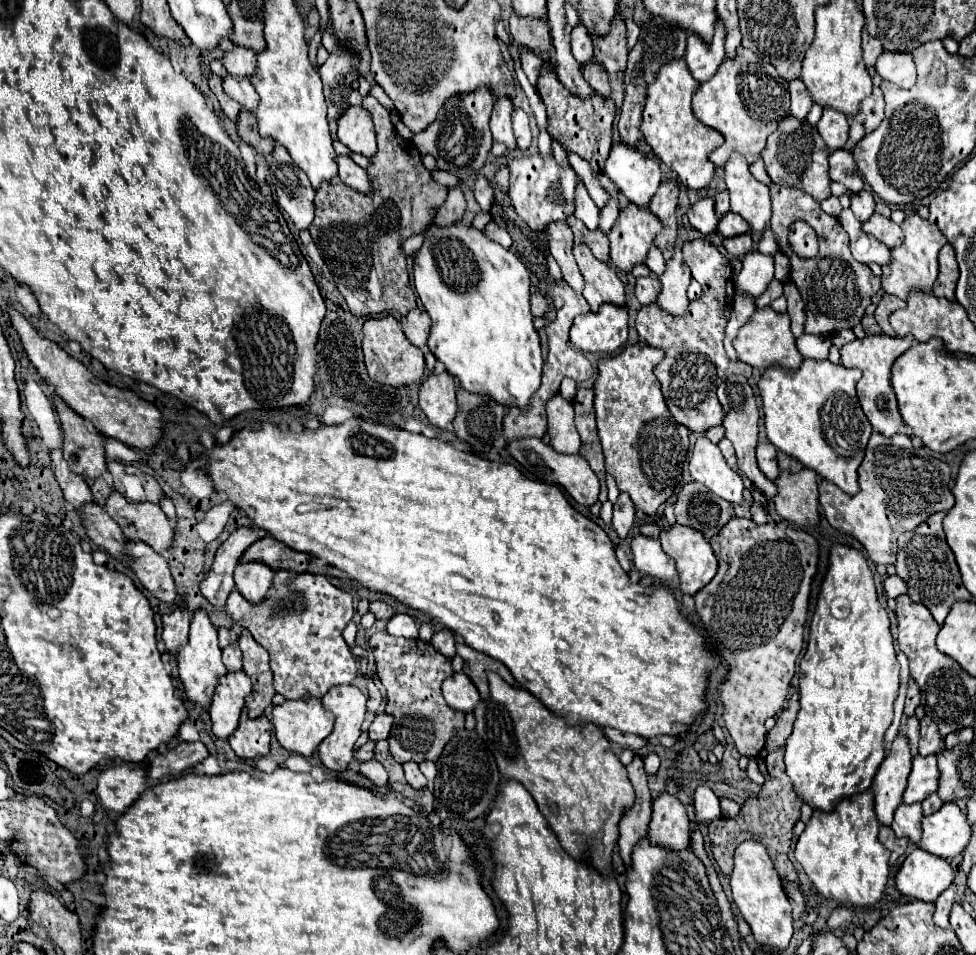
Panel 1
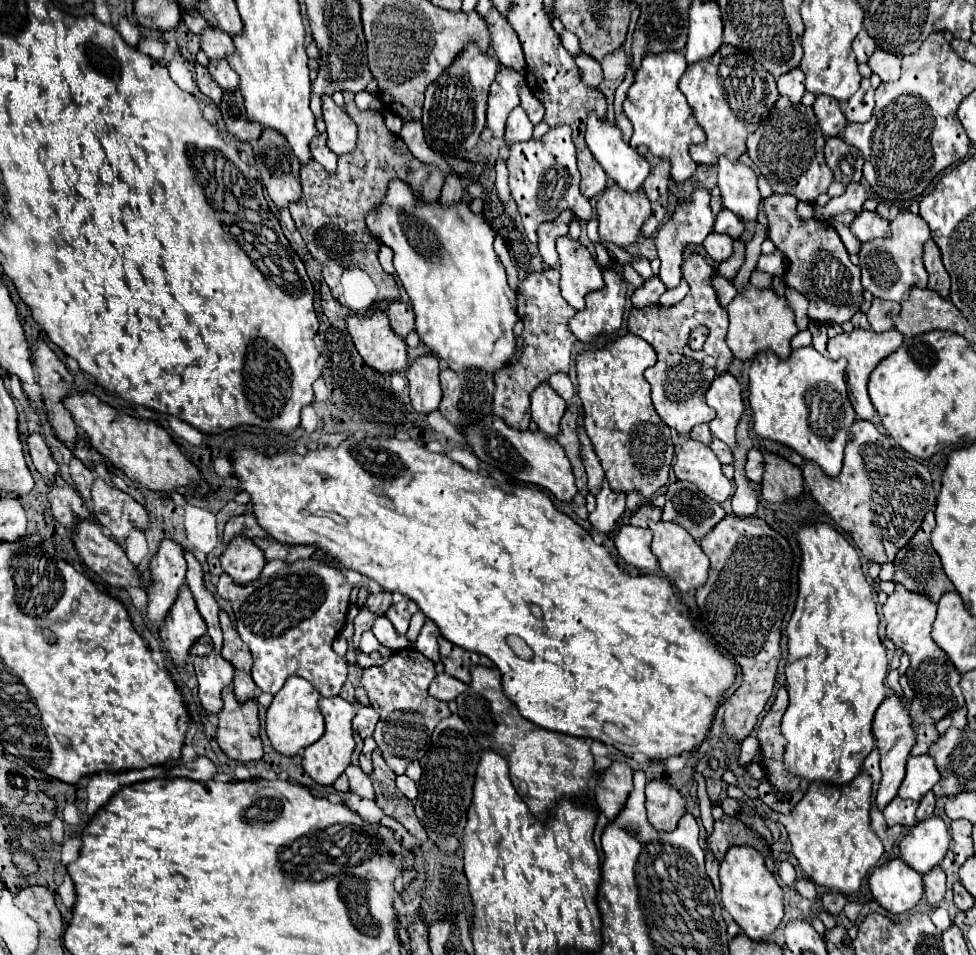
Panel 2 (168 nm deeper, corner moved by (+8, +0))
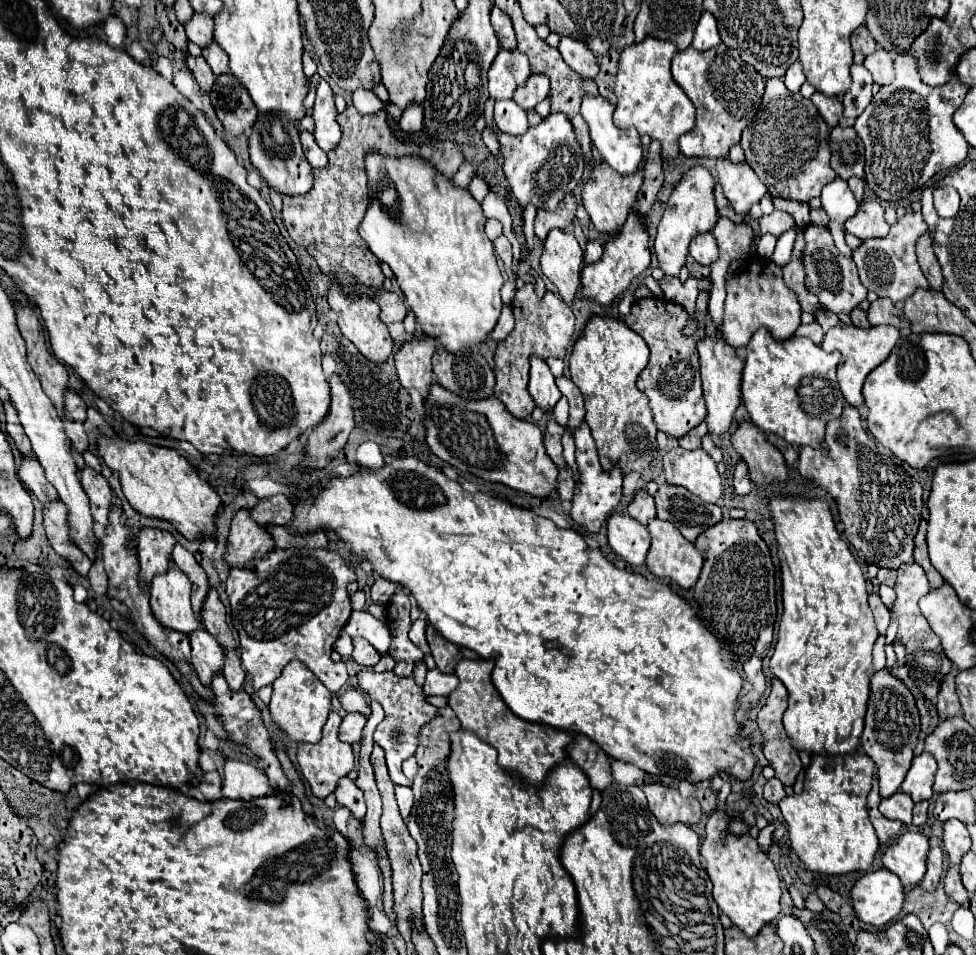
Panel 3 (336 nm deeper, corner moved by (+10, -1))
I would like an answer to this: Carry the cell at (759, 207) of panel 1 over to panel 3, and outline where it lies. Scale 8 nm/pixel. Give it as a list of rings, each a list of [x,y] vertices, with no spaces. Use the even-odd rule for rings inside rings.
[[[718,159],[718,181],[736,213],[748,213],[754,203],[766,195],[766,185],[756,177],[750,165],[736,165],[730,159]]]

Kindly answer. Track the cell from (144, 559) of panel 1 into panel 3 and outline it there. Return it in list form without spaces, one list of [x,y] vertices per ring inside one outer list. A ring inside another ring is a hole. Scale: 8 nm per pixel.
[[[54,501],[54,503],[44,507],[44,529],[46,529],[50,545],[80,575],[86,577],[94,563],[82,551],[78,551],[78,545],[74,545],[74,541],[70,541],[70,529],[68,527],[70,527],[68,509],[66,509],[66,505],[62,505],[62,501]]]

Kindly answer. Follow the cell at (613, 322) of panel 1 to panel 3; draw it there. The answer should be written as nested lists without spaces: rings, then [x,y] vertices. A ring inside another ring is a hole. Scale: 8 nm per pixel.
[[[630,211],[630,217],[626,225],[620,229],[620,233],[606,243],[602,259],[582,269],[580,295],[584,301],[594,301],[602,307],[610,307],[612,301],[620,297],[628,289],[632,279],[638,277],[648,265],[650,265],[650,249],[648,249],[648,233],[644,221],[636,211]]]

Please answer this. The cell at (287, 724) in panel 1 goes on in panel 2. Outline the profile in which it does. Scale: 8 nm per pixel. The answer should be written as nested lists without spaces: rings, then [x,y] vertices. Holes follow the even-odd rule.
[[[290,676],[282,690],[274,694],[274,700],[266,712],[266,732],[272,746],[284,756],[296,756],[300,750],[308,748],[324,734],[324,718],[318,710],[320,692],[304,678]]]

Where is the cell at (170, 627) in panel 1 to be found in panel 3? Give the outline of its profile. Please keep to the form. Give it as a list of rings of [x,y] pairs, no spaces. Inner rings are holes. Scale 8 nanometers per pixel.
[[[152,527],[140,531],[138,535],[138,561],[140,561],[138,581],[142,587],[148,587],[156,575],[166,573],[166,569],[172,563],[174,545],[176,545],[176,539],[168,531],[160,531]]]

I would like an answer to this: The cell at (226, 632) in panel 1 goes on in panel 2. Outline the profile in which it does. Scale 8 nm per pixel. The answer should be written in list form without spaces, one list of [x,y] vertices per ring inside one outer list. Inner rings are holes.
[[[204,634],[192,648],[190,648],[190,656],[198,656],[198,654],[208,654],[212,650],[212,642],[210,636]]]

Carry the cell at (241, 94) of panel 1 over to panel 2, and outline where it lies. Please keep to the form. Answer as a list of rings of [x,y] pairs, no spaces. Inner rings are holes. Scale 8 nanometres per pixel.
[[[226,58],[220,60],[210,60],[208,70],[212,74],[212,78],[220,84],[222,90],[236,90],[238,88],[238,74],[230,68]]]

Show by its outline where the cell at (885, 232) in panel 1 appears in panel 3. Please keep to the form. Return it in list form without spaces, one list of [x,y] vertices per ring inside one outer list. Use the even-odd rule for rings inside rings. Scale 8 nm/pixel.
[[[862,201],[856,215],[852,215],[844,225],[846,233],[852,233],[862,241],[870,237],[886,237],[890,229],[890,225],[884,221],[884,209],[878,201]]]

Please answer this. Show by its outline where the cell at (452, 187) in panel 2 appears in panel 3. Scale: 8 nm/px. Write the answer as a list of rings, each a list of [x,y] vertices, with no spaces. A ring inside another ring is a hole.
[[[464,161],[464,163],[460,165],[460,169],[458,169],[458,173],[454,175],[454,179],[452,179],[452,183],[454,183],[456,187],[460,187],[460,189],[466,189],[466,187],[470,185],[470,181],[472,181],[472,177],[474,177],[474,171],[472,171],[472,165]]]

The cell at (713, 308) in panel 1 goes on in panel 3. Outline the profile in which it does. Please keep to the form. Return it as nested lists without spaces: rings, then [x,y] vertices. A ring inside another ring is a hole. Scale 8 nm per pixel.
[[[700,291],[696,301],[696,319],[702,323],[694,337],[682,337],[682,327],[688,323],[688,313],[682,305],[674,305],[672,301],[660,301],[654,297],[638,299],[632,305],[632,311],[622,317],[622,321],[636,331],[650,347],[650,361],[646,369],[638,375],[638,389],[646,393],[650,399],[650,409],[654,415],[654,423],[660,431],[672,437],[682,437],[696,425],[706,419],[706,405],[700,387],[700,357],[696,351],[696,343],[702,335],[706,335],[706,307],[710,293]]]

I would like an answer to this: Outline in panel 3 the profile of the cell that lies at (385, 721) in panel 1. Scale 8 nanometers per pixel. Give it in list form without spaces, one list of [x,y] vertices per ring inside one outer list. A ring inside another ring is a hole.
[[[348,713],[340,725],[340,739],[346,743],[358,743],[362,737],[362,729],[366,725],[368,717],[362,717],[360,713]]]

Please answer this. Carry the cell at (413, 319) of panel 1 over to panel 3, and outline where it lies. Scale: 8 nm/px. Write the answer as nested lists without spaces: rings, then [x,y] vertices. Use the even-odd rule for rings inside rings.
[[[382,291],[376,299],[376,303],[380,305],[382,313],[380,313],[380,319],[382,323],[390,325],[390,323],[398,323],[398,321],[404,321],[404,317],[408,315],[408,309],[404,305],[404,301],[392,293],[392,291]]]

